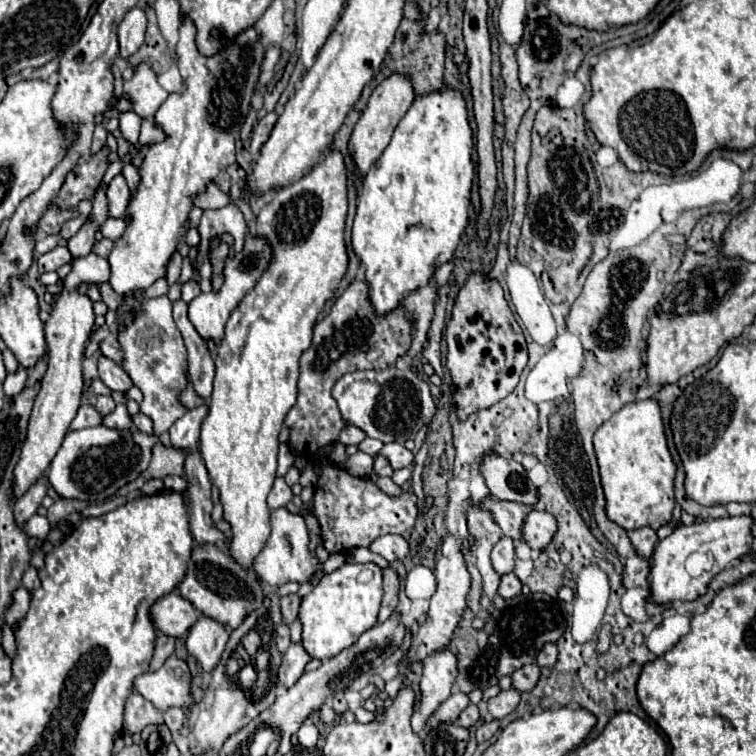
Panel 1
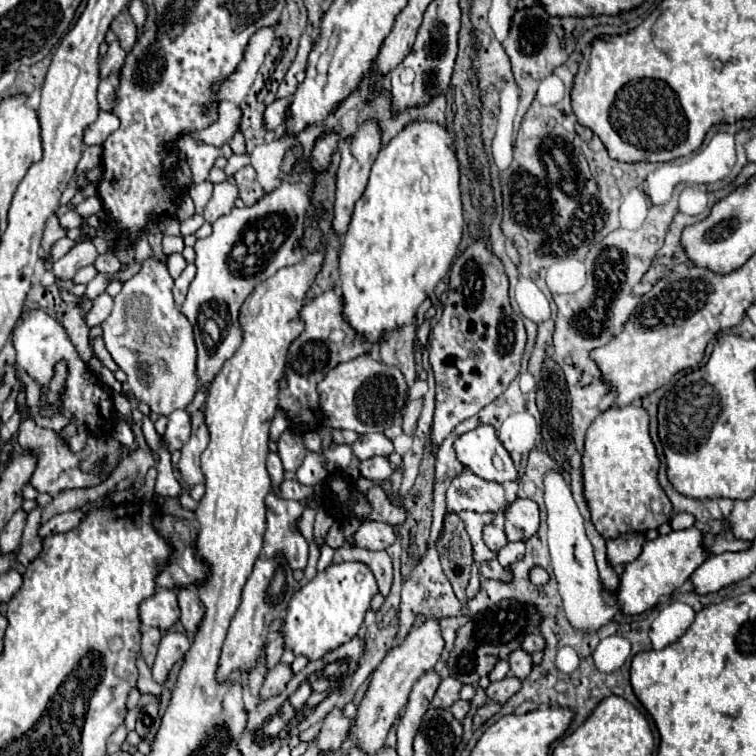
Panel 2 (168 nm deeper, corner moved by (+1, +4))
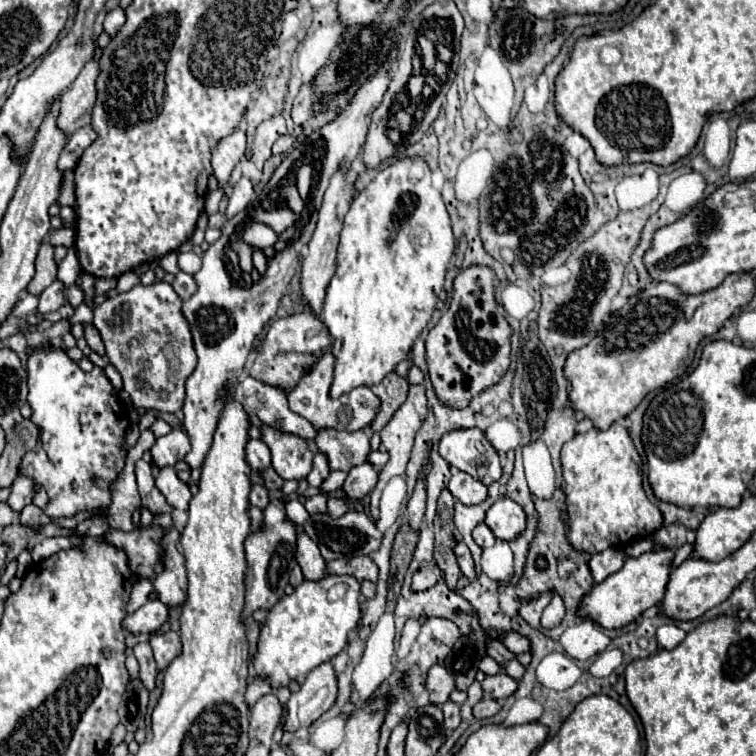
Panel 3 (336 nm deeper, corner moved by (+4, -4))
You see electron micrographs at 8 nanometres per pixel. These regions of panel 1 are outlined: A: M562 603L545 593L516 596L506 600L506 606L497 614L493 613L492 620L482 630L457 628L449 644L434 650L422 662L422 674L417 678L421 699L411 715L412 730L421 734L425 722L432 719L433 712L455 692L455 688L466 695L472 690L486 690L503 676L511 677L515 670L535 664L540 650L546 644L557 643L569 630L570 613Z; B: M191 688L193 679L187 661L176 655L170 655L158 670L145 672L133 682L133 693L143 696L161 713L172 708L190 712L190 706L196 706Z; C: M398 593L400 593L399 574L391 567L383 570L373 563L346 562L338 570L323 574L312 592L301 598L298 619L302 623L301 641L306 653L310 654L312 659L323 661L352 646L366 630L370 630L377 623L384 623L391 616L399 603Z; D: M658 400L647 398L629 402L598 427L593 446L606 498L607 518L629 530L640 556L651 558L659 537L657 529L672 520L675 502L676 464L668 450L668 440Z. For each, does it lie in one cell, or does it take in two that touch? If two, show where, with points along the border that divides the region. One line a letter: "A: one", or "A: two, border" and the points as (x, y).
A: two, border (449, 644), (450, 651), (457, 658), (457, 673), (454, 677), (456, 687)
B: one
C: two, border (383, 570), (382, 597), (376, 616), (377, 622)
D: two, border (656, 529), (650, 525), (644, 525), (629, 531)

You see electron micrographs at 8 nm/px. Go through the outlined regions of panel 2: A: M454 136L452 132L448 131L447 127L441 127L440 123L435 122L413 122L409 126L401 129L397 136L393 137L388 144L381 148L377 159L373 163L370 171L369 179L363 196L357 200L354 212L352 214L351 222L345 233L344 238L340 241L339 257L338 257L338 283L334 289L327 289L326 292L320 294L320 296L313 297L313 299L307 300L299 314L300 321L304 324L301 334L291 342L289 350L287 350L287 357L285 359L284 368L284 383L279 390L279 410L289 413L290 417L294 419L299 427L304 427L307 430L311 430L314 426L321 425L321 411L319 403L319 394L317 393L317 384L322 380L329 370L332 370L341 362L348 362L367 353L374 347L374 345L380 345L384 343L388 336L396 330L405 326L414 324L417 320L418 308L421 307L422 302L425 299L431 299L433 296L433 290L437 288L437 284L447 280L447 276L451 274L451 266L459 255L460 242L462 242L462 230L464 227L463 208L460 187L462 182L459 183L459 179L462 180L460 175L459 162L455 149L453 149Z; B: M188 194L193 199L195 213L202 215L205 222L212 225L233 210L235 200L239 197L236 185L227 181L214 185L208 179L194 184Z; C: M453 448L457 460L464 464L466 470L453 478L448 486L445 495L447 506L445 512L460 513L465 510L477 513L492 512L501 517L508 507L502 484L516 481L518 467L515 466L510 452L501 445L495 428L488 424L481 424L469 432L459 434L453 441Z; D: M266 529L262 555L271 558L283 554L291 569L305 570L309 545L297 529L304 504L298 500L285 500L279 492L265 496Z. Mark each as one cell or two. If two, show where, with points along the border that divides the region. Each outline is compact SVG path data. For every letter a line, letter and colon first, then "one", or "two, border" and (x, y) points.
A: two, border (335, 287), (341, 300), (340, 314), (342, 318), (358, 336), (374, 344)
B: two, border (214, 185), (208, 200), (202, 214)
C: two, border (466, 469), (473, 471), (484, 479), (497, 481), (501, 484)
D: one

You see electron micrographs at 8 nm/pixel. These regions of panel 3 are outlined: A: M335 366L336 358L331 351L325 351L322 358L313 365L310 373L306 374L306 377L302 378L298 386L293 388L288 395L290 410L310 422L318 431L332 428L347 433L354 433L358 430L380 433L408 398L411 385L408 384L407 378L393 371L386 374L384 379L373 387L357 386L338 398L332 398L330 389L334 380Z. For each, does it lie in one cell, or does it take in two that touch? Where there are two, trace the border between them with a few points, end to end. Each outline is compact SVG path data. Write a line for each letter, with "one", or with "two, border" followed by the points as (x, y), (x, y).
A: two, border (371, 387), (381, 399), (381, 405), (369, 426), (370, 429)

